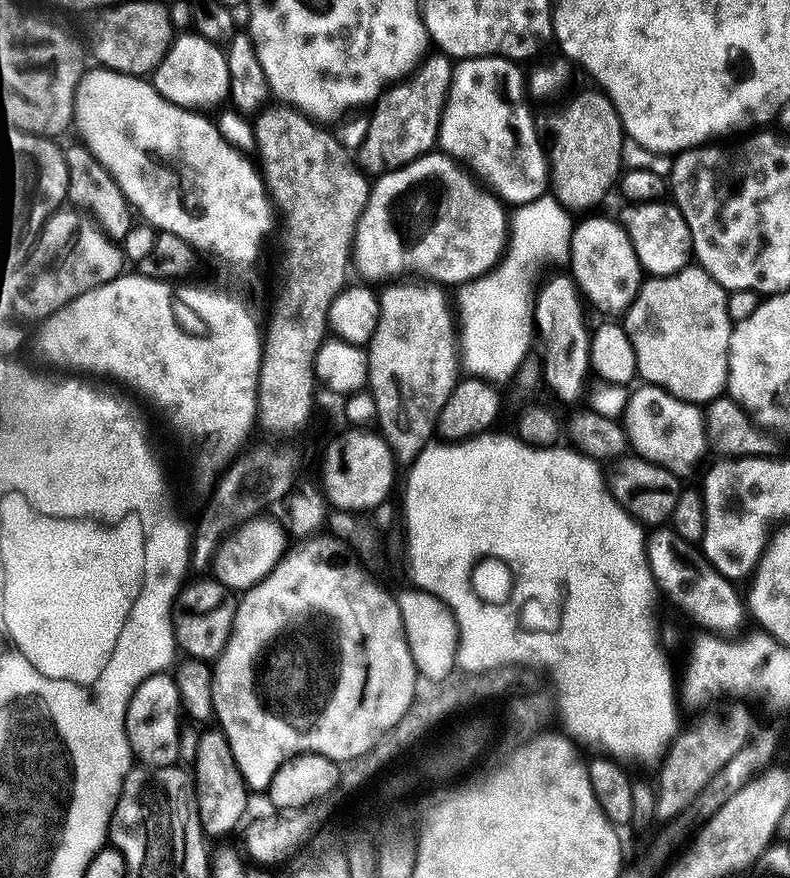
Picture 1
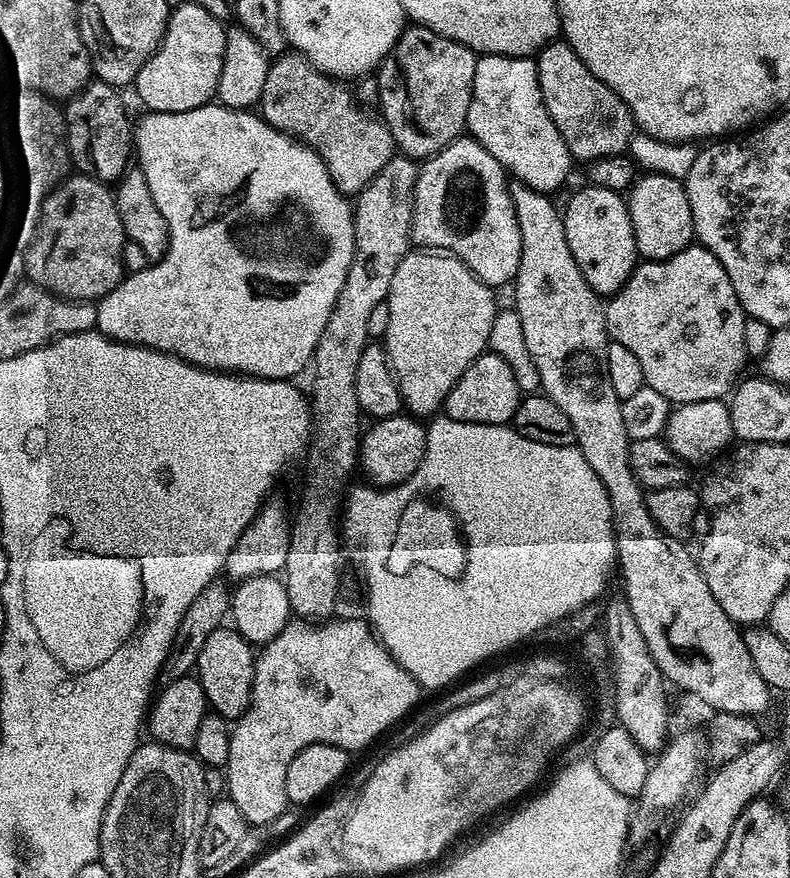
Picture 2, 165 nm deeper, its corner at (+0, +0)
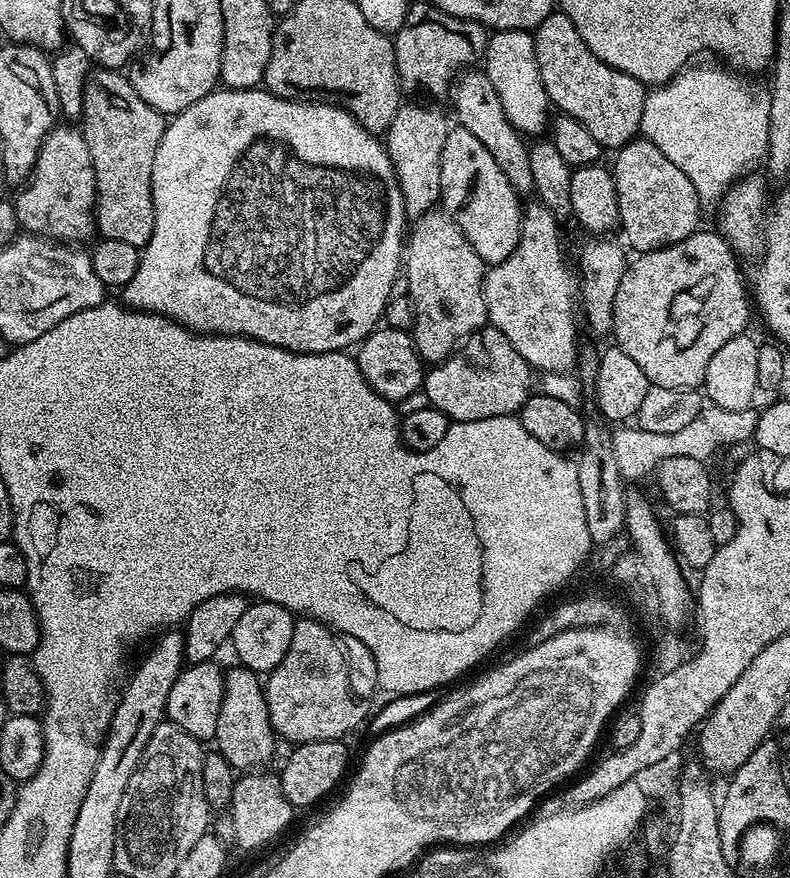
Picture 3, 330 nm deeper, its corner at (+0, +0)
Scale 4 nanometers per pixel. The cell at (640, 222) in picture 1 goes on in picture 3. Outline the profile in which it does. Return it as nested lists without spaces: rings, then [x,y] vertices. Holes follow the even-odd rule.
[[[637,138],[630,143],[625,144],[619,151],[615,153],[616,165],[611,165],[610,171],[616,180],[616,193],[618,194],[618,221],[619,231],[624,231],[624,236],[628,239],[627,247],[633,248],[633,253],[653,252],[659,248],[665,248],[671,244],[682,242],[682,238],[691,236],[697,231],[700,220],[700,211],[702,205],[698,194],[694,190],[694,182],[690,182],[690,178],[686,178],[686,174],[682,174],[682,170],[678,170],[678,166],[674,166],[674,162],[670,162],[670,158],[666,158],[666,154],[662,154],[662,150],[658,150],[653,143],[643,138]]]

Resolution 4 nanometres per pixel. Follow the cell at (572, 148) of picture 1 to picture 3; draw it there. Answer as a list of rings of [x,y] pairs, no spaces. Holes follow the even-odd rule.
[[[554,10],[542,18],[532,41],[549,105],[556,107],[557,104],[563,115],[582,122],[601,149],[619,150],[640,136],[645,84],[638,82],[638,78],[630,78],[630,74],[622,74],[622,70],[614,70],[614,66],[606,66],[606,62],[582,42],[582,34],[578,34],[565,12]]]

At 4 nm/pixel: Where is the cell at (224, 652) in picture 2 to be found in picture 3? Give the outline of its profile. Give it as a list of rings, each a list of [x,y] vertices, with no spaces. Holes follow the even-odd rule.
[[[235,666],[224,674],[224,697],[222,711],[218,713],[218,730],[214,741],[215,751],[221,752],[237,770],[260,770],[272,760],[276,752],[278,737],[272,728],[268,703],[264,697],[261,677],[249,668]]]

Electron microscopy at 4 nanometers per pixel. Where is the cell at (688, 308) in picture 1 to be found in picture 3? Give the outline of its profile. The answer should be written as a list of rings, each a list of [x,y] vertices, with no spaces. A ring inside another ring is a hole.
[[[697,230],[691,236],[682,238],[682,242],[671,244],[665,248],[659,248],[653,252],[642,252],[635,257],[636,261],[629,263],[622,274],[622,282],[618,282],[618,292],[614,294],[614,310],[612,311],[611,335],[616,336],[615,347],[621,348],[635,364],[642,369],[642,374],[646,374],[649,385],[654,388],[665,388],[666,390],[686,390],[687,388],[696,390],[701,387],[706,378],[707,366],[710,358],[714,357],[723,345],[735,336],[745,335],[748,324],[748,304],[750,308],[750,292],[746,287],[746,280],[740,277],[738,257],[733,252],[727,240],[720,235],[719,231],[703,232]]]

